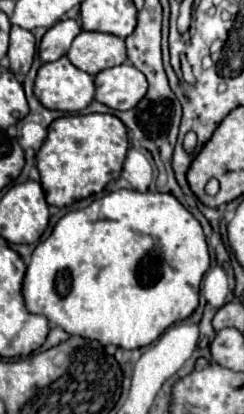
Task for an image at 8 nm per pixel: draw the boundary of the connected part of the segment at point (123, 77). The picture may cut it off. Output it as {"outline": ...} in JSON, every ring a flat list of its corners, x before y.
{"outline":[[132,64,102,70,94,78,96,100,114,110,132,110,146,94,148,82]]}

